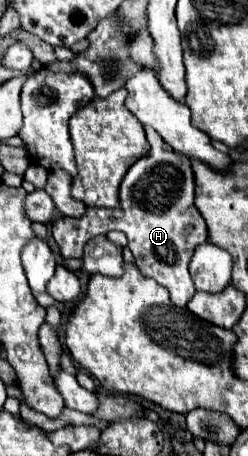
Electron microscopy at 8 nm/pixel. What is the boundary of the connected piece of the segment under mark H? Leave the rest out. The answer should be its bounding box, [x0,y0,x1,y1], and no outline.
[52,126,208,308]

